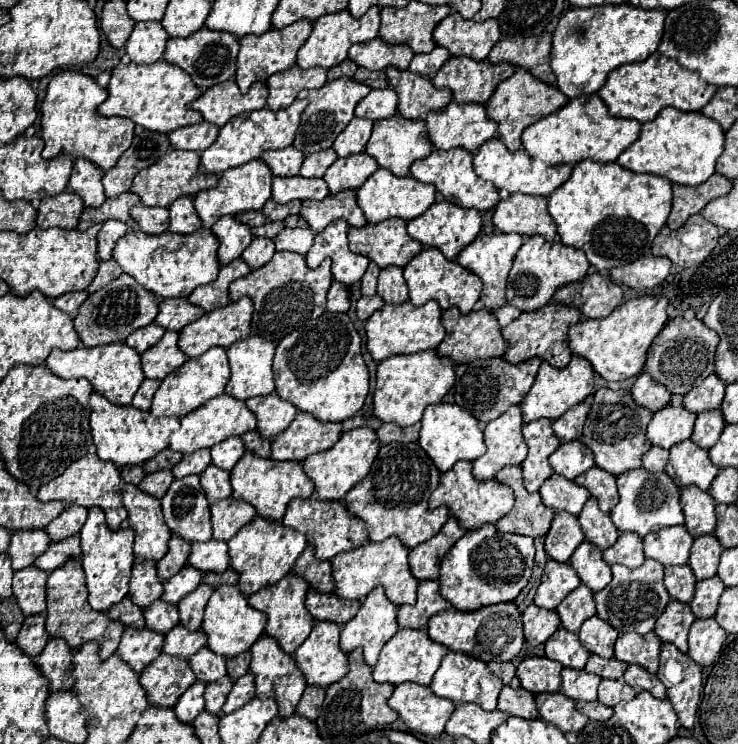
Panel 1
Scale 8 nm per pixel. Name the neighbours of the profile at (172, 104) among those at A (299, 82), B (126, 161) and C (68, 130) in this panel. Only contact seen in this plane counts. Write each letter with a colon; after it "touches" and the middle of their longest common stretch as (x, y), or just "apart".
A: apart
B: touches (155, 130)
C: touches (112, 115)

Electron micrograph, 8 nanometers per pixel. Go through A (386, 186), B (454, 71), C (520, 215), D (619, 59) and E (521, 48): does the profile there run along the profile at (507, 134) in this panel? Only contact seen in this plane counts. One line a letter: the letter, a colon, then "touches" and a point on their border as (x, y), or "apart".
A: apart
B: touches (498, 84)
C: apart
D: touches (562, 92)
E: touches (536, 76)

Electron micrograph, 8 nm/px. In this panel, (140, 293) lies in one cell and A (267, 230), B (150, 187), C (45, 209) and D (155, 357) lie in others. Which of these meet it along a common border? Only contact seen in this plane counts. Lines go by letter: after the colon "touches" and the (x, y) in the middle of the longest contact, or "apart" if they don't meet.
A: apart
B: apart
C: apart
D: apart

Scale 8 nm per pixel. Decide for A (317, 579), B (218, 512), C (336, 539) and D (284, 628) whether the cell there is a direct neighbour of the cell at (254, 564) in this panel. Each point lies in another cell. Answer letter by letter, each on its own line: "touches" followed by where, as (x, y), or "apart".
A: touches (299, 556)
B: touches (241, 527)
C: touches (297, 530)
D: touches (270, 584)

